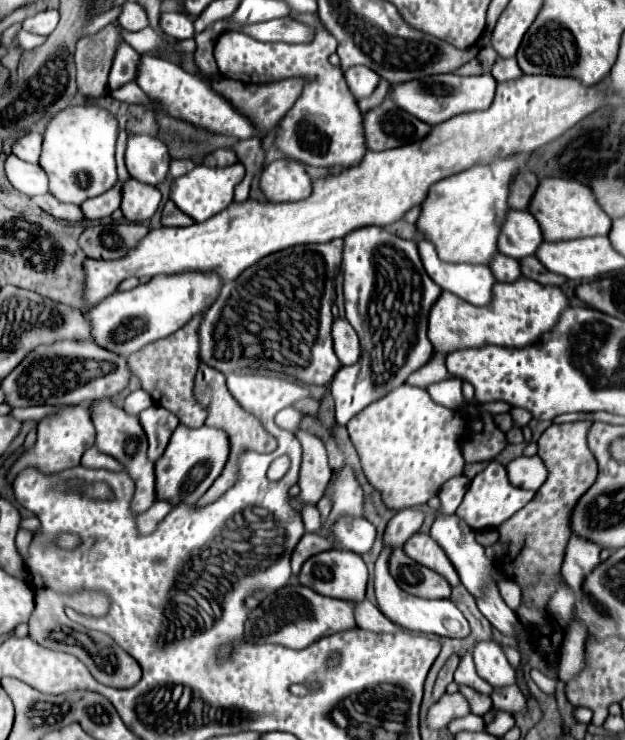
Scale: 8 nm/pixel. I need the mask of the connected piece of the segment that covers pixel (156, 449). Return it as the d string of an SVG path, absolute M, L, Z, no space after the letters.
M153 404L153 406L149 406L147 410L143 410L139 414L139 420L141 420L141 426L143 426L147 438L149 438L147 458L151 462L157 462L161 458L163 450L167 448L173 430L179 424L177 422L177 416L175 414L169 414L169 410Z

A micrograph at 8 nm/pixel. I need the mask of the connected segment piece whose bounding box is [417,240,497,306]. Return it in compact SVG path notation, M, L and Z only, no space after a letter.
M421 240L417 246L429 278L443 290L453 292L473 306L487 306L493 300L493 284L497 280L489 266L441 262L429 240Z

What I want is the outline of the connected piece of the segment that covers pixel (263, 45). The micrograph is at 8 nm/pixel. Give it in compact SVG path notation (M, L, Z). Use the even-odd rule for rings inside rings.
M315 14L301 16L307 24L317 26L315 40L299 46L285 42L259 42L241 32L225 32L217 38L215 44L215 60L223 76L239 78L241 74L249 74L253 82L275 82L291 76L311 78L303 88L301 98L295 106L285 114L279 134L277 148L285 152L285 156L305 162L309 166L331 168L337 166L341 170L359 164L369 148L365 146L365 130L363 130L363 114L357 108L353 94L347 88L343 72L329 64L329 56L337 50L337 40L323 28Z

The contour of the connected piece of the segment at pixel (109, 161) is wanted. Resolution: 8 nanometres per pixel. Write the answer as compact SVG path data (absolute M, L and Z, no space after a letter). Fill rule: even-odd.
M71 106L51 118L43 134L41 168L49 176L51 194L61 202L81 204L117 184L117 120L97 106Z

